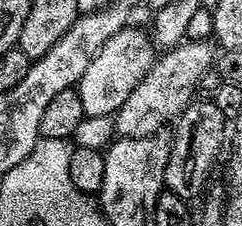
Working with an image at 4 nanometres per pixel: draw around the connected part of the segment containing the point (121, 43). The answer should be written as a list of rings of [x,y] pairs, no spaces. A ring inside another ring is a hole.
[[[130,25],[115,33],[115,37],[111,37],[111,41],[107,41],[103,49],[99,49],[91,65],[87,65],[87,73],[83,73],[75,88],[79,93],[79,101],[83,103],[86,116],[113,117],[127,101],[127,97],[131,96],[131,91],[152,69],[154,60],[155,47],[150,36],[146,32],[144,35],[136,25]]]

